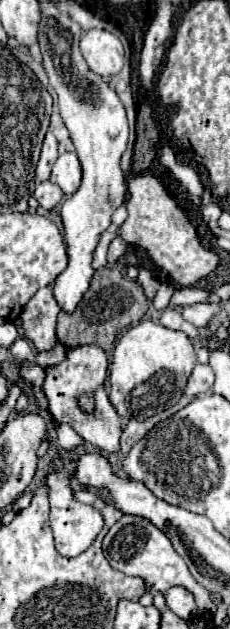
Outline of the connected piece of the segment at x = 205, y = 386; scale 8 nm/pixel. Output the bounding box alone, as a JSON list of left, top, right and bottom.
[186,364,214,396]

